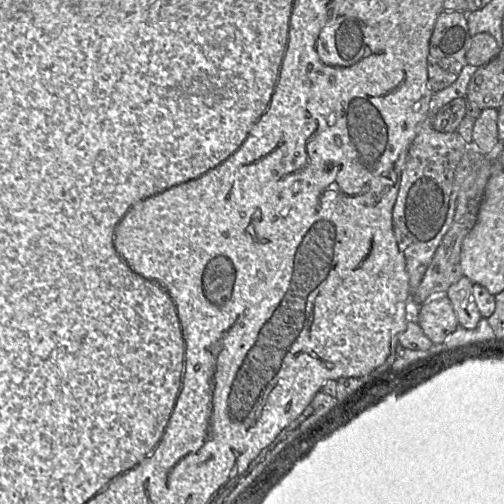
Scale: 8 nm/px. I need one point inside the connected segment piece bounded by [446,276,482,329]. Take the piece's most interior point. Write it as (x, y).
(460, 295)

